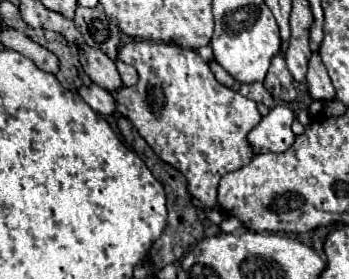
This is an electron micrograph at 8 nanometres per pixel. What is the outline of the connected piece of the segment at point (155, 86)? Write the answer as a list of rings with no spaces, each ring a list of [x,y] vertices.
[[[136,40],[120,48],[118,58],[138,72],[138,82],[114,92],[118,114],[126,116],[150,148],[188,180],[188,190],[206,208],[218,208],[218,180],[248,164],[254,156],[246,134],[260,122],[256,102],[222,86],[196,50],[176,44]]]

